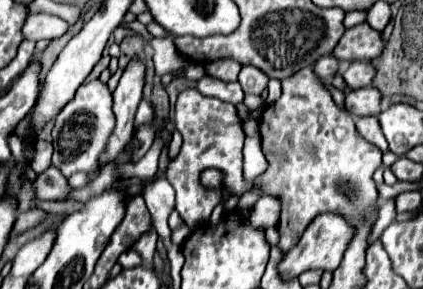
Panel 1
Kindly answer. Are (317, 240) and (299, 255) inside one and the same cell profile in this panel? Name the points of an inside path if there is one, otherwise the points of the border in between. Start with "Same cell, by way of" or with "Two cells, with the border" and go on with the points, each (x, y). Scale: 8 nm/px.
Same cell, by way of (311, 248)

